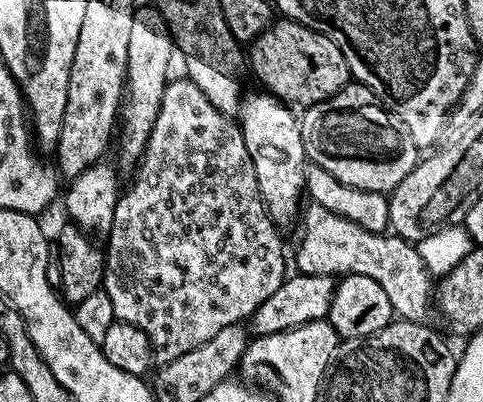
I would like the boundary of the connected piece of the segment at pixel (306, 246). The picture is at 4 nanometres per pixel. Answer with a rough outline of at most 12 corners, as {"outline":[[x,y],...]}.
{"outline":[[322,205],[302,211],[296,269],[370,276],[406,322],[431,314],[414,243]]}

